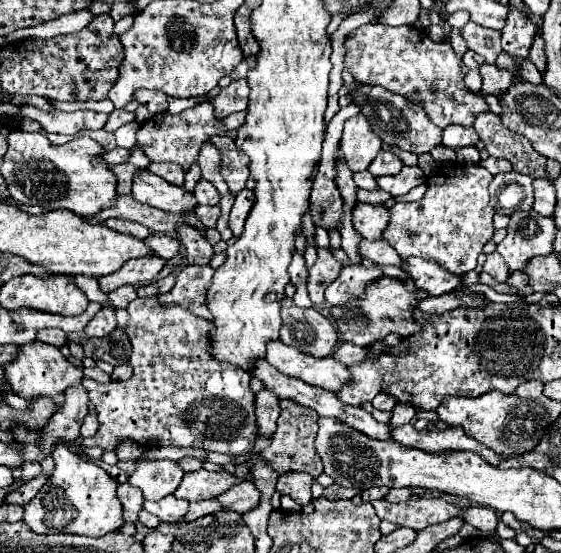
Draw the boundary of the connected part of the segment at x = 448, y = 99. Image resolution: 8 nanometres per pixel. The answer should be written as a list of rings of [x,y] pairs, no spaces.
[[[369,22],[345,38],[345,50],[343,64],[357,82],[377,84],[415,104],[419,102],[429,120],[441,128],[447,124],[471,126],[479,112],[489,110],[487,102],[465,86],[459,66],[461,58],[457,58],[451,44],[437,44],[423,30]]]

